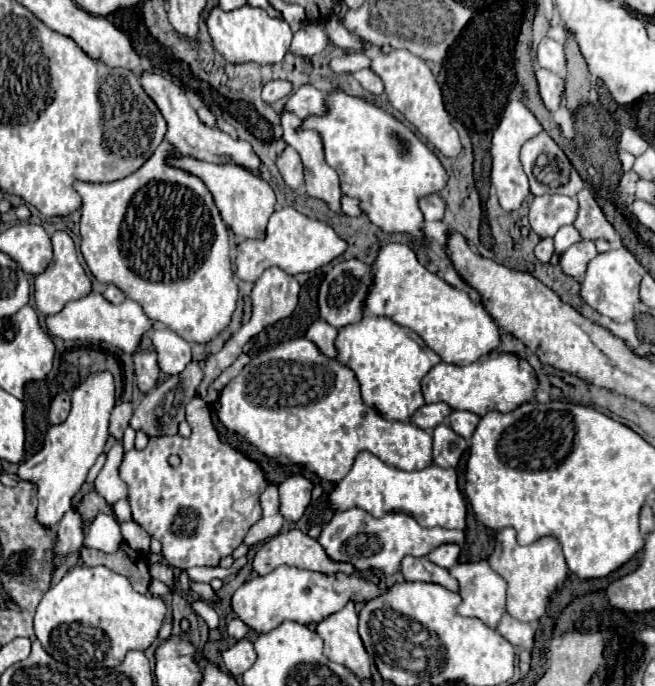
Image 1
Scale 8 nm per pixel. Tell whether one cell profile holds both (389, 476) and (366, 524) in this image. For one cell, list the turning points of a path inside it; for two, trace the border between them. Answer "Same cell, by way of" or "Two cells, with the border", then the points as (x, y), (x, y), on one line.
Two cells, with the border (336, 511), (345, 511), (349, 508), (357, 507), (366, 510), (375, 518), (380, 518), (385, 516), (385, 514), (393, 512), (404, 512), (413, 518)

